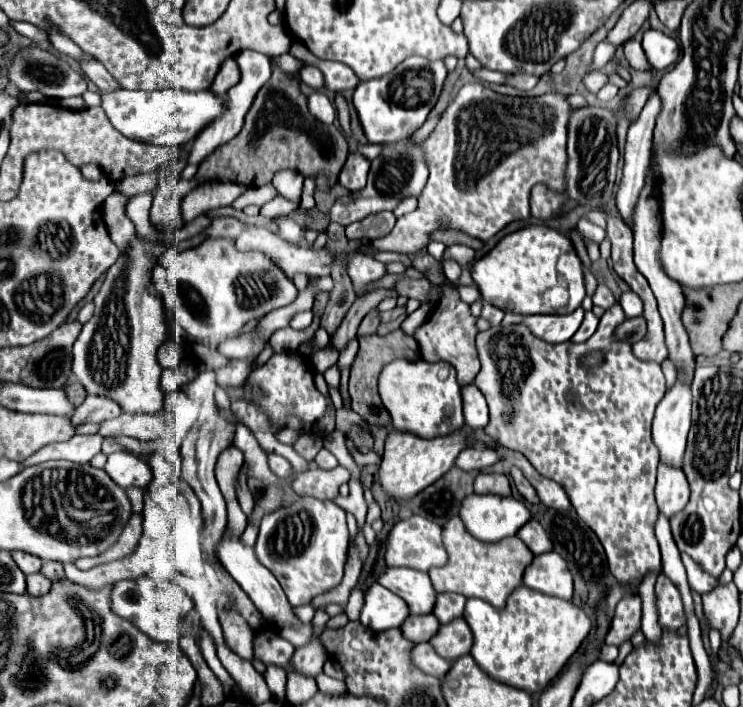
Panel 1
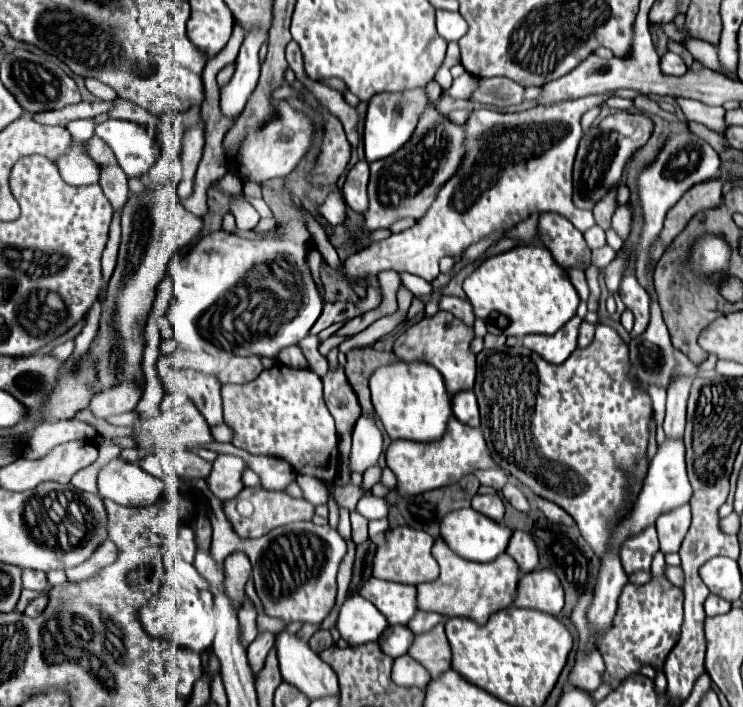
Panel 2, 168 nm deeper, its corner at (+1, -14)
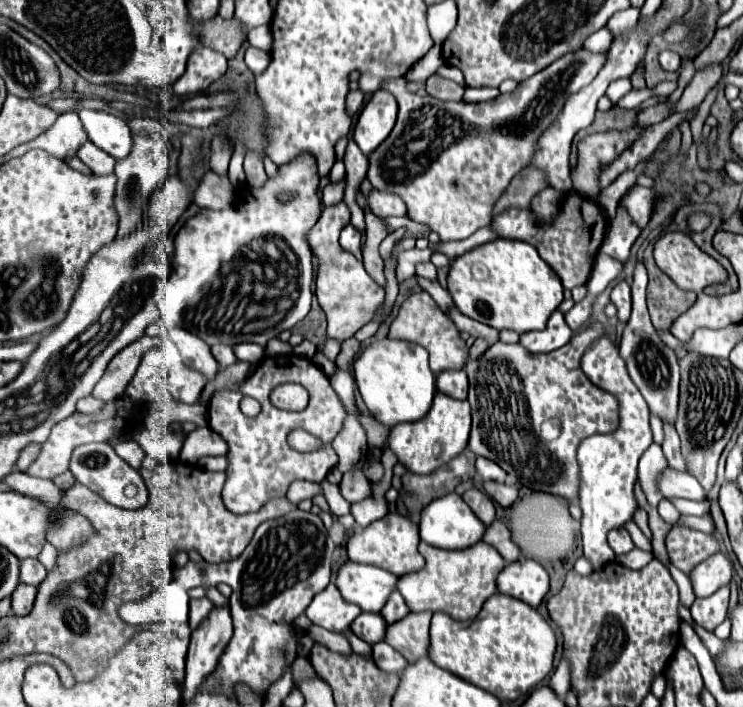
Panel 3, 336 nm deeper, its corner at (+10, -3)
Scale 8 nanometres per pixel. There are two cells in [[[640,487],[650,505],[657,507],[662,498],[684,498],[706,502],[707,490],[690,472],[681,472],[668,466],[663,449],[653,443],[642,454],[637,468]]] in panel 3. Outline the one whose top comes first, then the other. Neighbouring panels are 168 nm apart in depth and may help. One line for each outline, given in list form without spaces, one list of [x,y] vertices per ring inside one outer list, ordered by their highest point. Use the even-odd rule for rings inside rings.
[[[653,443],[642,454],[637,468],[637,478],[640,481],[640,487],[648,499],[650,505],[657,507],[660,500],[663,498],[659,489],[659,477],[668,466],[663,449],[657,443]]]
[[[670,466],[661,473],[659,489],[663,498],[684,498],[693,501],[706,502],[707,490],[702,488],[700,482],[690,472],[681,472],[671,469]]]

